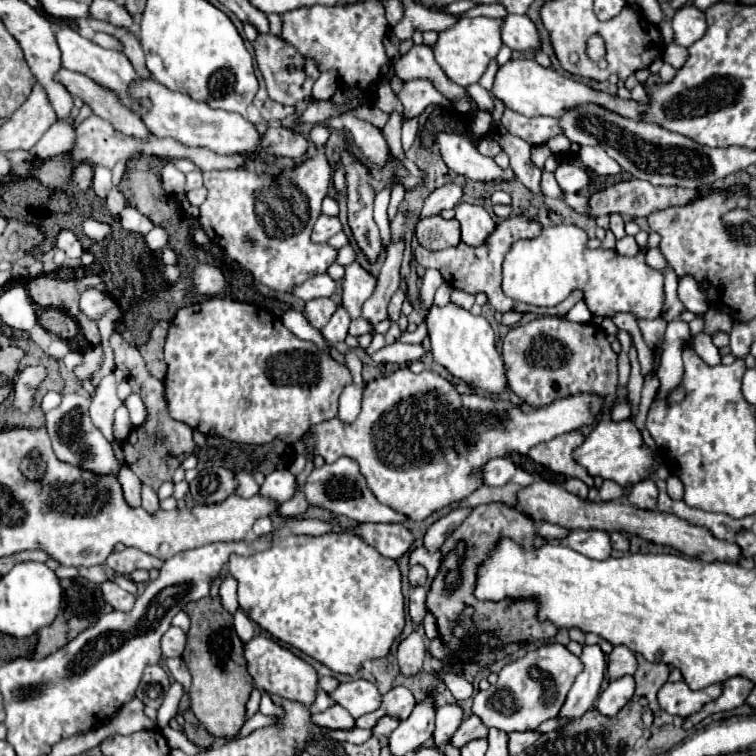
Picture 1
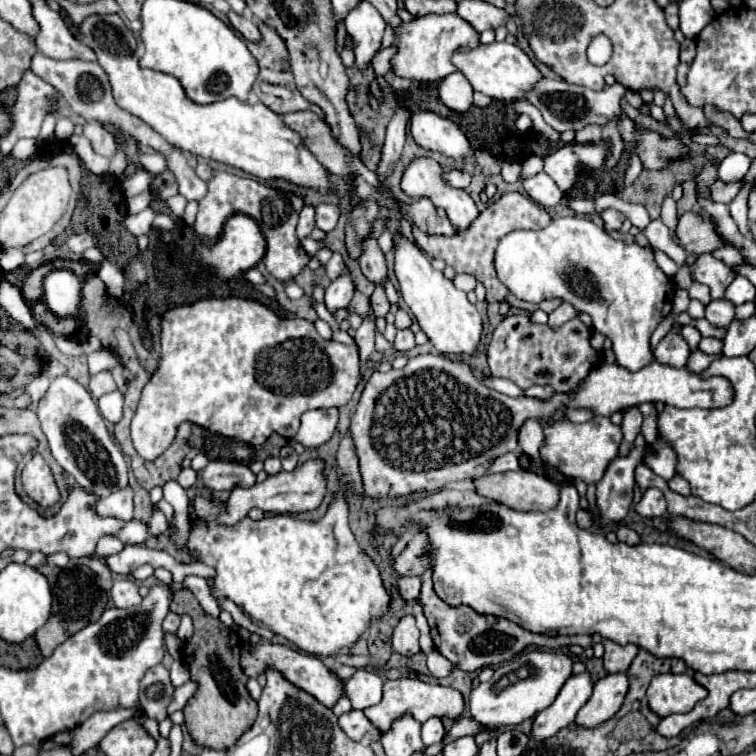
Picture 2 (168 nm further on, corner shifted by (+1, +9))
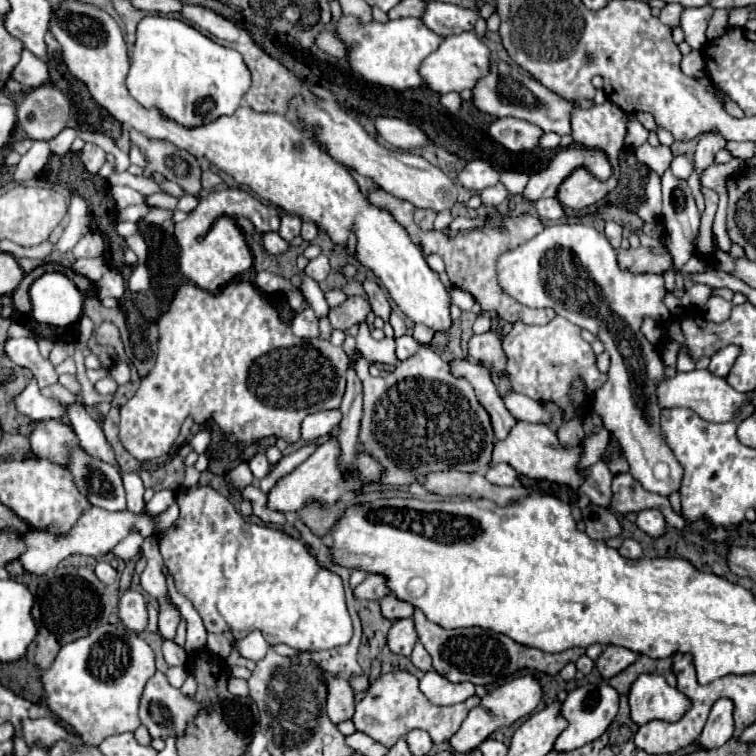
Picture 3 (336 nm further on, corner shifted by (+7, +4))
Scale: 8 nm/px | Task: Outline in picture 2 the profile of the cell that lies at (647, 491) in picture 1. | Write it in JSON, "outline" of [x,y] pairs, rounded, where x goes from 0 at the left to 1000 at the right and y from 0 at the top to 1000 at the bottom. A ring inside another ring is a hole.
{"outline":[[[856,647],[848,657],[848,663],[840,668],[840,676],[848,684],[877,684],[882,681],[882,668],[877,660],[877,652],[872,647]]]}

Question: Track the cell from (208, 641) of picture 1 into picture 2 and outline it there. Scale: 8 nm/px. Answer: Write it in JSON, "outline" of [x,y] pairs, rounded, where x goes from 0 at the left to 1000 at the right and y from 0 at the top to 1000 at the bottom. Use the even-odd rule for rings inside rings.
{"outline":[[[245,776],[229,782],[226,808],[242,813],[247,811],[255,819],[258,837],[250,851],[242,853],[242,877],[253,885],[253,898],[263,906],[261,917],[250,925],[242,938],[245,962],[253,978],[263,988],[276,988],[284,993],[298,993],[313,983],[313,978],[335,959],[340,951],[340,927],[327,917],[324,903],[327,893],[316,880],[319,869],[319,845],[311,837],[311,848],[306,848],[306,832],[298,829],[290,819],[274,813],[255,784]]]}

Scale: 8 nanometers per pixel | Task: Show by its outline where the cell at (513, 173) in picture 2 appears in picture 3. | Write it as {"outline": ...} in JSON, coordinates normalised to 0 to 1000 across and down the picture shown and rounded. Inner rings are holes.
{"outline":[[[663,241],[649,246],[649,249],[642,249],[636,254],[636,265],[639,265],[642,272],[660,272],[671,259],[673,259],[673,254],[668,251],[668,246]]]}

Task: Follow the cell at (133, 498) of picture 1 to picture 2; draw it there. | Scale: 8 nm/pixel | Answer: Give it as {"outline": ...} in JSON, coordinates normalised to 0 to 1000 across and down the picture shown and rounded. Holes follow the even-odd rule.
{"outline":[[[163,647],[160,652],[147,652],[144,657],[126,665],[126,679],[131,684],[152,684],[160,689],[176,687],[176,647]]]}

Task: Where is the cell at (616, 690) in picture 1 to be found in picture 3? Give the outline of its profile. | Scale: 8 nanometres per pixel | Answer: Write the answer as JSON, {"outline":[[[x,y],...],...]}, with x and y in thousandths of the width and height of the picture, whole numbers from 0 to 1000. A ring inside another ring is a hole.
{"outline":[[[806,902],[766,907],[763,913],[753,915],[753,921],[745,929],[742,942],[753,952],[753,960],[750,960],[750,966],[742,968],[742,974],[737,976],[731,989],[739,995],[750,995],[750,992],[761,992],[761,989],[769,989],[784,979],[790,979],[811,955],[811,950],[816,947],[816,939],[819,939],[819,918]]]}

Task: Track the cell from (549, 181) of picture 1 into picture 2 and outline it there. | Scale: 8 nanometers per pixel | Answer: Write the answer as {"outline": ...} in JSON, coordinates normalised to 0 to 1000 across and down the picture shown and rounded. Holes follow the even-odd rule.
{"outline":[[[745,261],[745,266],[750,274],[755,274],[761,282],[766,284],[795,284],[790,276],[787,276],[787,269],[784,263],[753,263],[753,261]]]}

